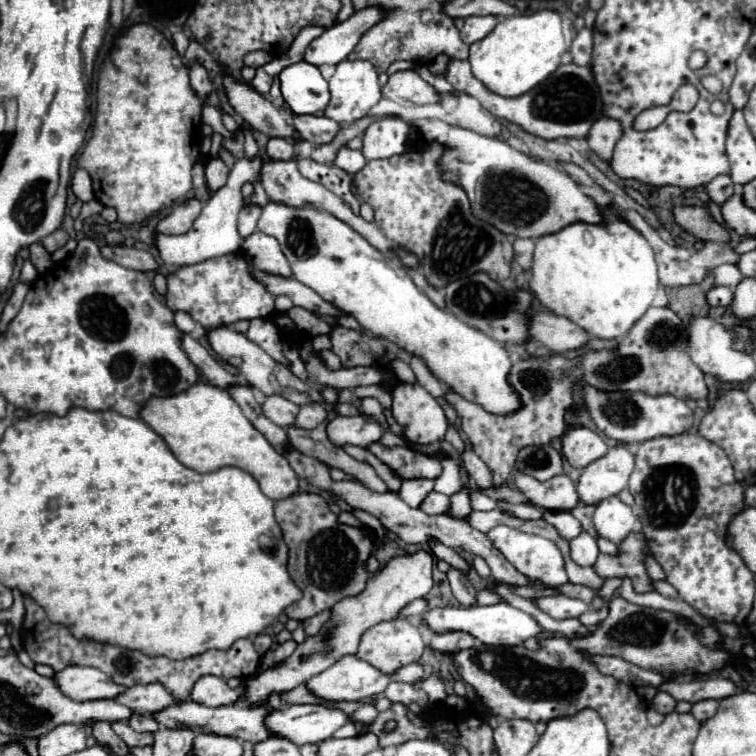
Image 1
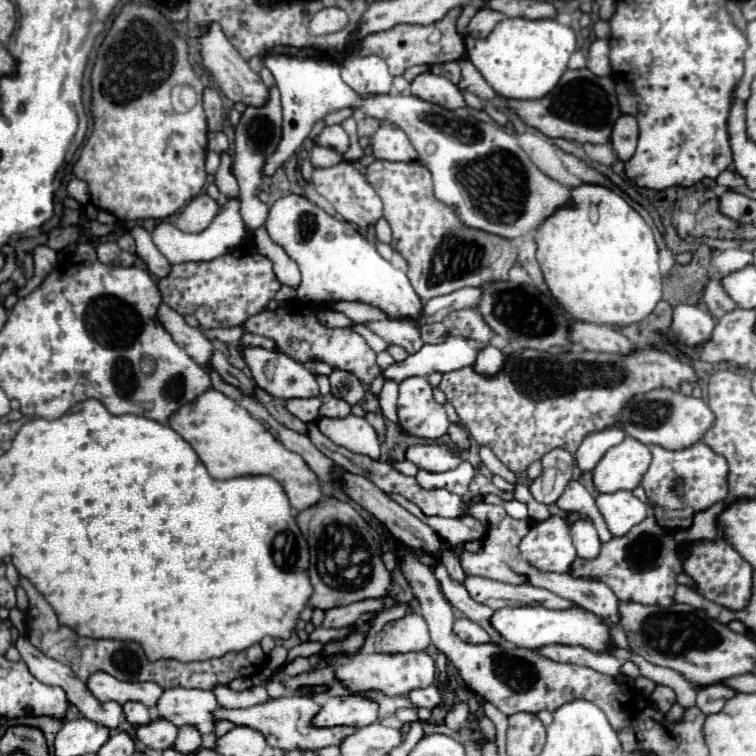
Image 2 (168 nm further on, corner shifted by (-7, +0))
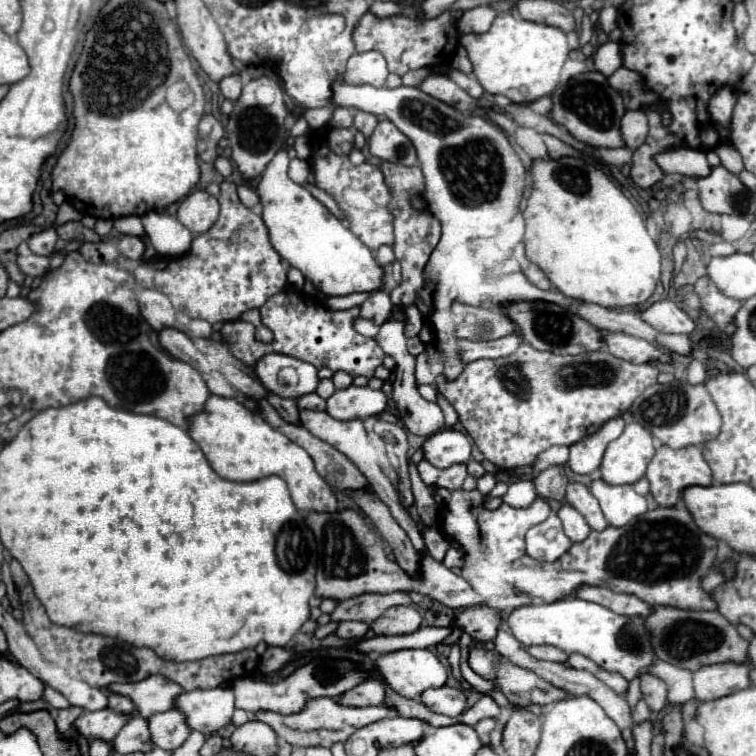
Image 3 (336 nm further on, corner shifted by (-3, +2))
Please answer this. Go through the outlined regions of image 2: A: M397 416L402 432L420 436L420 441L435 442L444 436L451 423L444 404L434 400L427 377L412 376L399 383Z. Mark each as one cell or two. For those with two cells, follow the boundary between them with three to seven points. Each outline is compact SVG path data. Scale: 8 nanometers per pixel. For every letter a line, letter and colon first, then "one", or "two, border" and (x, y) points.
A: one

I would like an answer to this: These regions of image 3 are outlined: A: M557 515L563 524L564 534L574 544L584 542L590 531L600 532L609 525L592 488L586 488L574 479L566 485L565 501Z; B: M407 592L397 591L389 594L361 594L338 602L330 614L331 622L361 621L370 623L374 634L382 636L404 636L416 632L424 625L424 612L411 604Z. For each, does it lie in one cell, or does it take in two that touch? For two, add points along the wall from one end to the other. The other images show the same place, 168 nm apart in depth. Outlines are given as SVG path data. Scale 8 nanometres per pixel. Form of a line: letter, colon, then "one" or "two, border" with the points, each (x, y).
A: two, border (564, 502), (571, 505), (585, 519), (591, 530)
B: two, border (411, 604), (389, 607), (370, 623)

